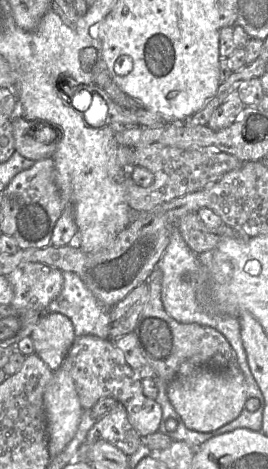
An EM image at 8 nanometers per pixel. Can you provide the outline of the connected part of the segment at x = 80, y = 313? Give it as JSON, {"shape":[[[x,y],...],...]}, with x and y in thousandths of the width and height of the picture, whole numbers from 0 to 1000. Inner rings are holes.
{"shape":[[[235,580],[224,627],[183,648],[172,665],[224,667],[254,676],[280,716],[347,714],[407,723],[410,659],[377,648],[272,580]]]}

